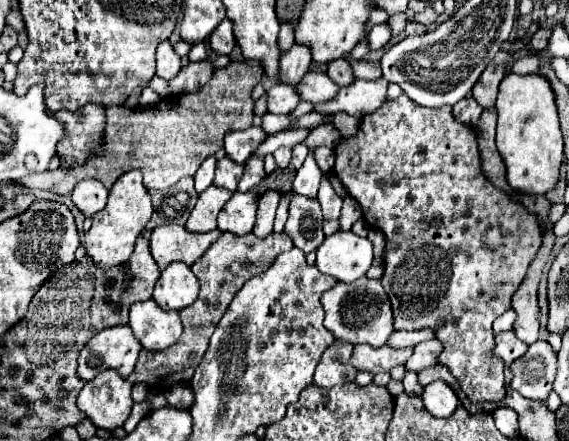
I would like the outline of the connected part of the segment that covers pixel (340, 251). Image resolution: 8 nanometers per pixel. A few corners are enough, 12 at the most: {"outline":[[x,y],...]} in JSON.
{"outline":[[334,232],[316,250],[316,268],[354,282],[372,266],[372,244]]}

